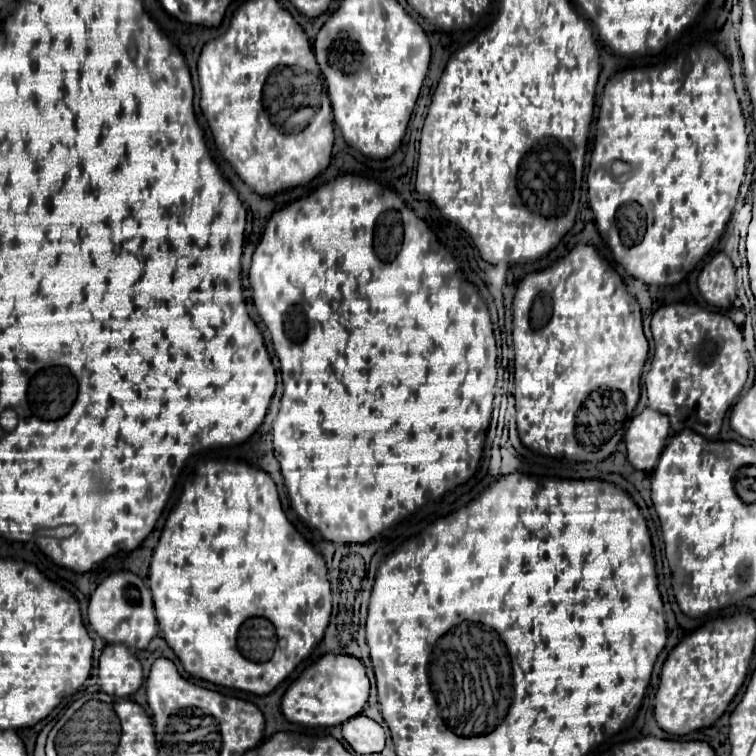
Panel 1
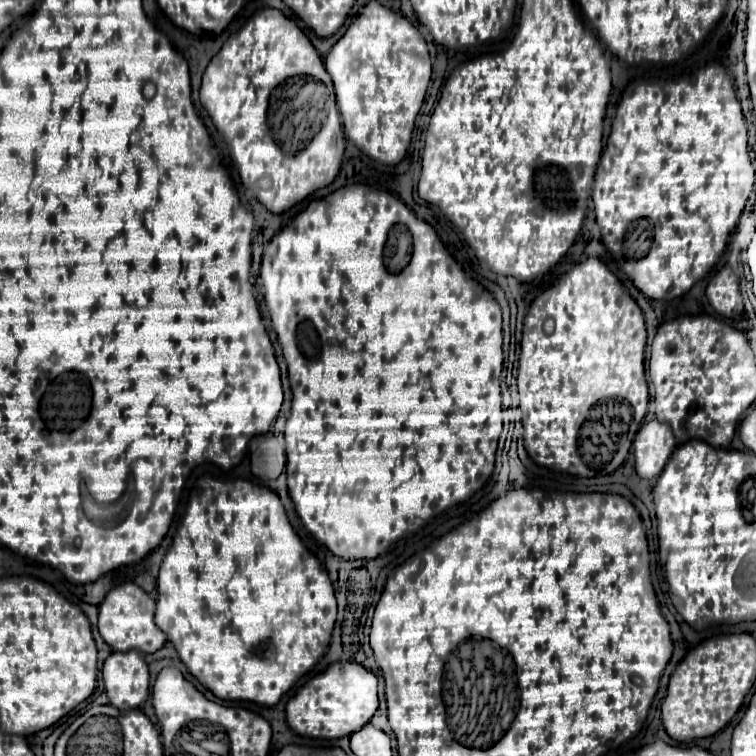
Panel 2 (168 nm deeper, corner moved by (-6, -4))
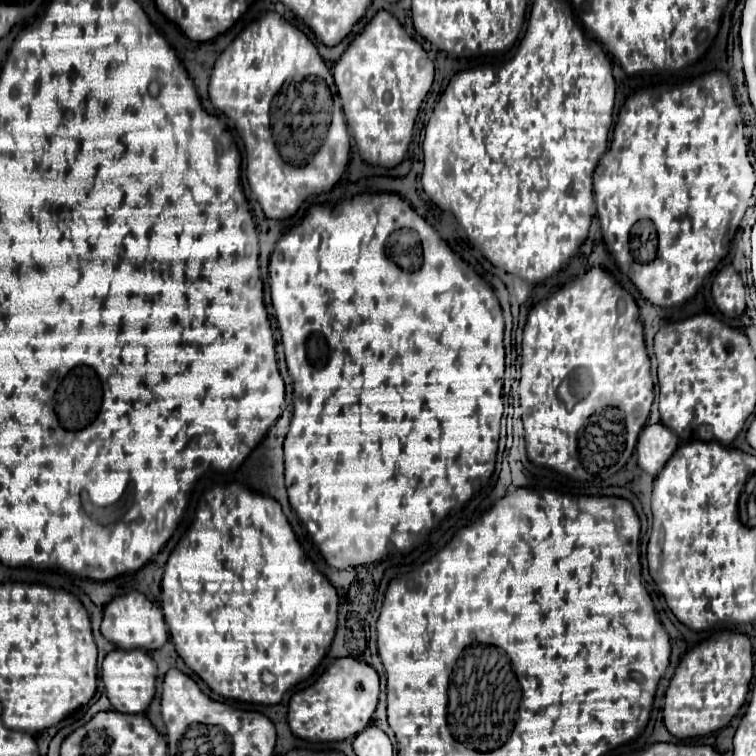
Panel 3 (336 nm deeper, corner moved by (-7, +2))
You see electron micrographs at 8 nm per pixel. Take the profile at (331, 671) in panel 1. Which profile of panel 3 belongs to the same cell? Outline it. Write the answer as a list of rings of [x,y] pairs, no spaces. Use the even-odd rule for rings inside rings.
[[[355,657],[337,659],[311,687],[297,691],[289,701],[289,727],[307,741],[343,741],[361,733],[377,707],[379,675]]]

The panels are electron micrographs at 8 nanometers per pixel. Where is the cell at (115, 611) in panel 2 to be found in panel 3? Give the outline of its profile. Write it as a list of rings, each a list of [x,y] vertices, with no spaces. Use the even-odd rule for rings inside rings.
[[[129,591],[125,595],[117,595],[105,605],[101,635],[107,641],[115,643],[119,649],[145,649],[145,651],[159,649],[169,639],[161,609],[155,603],[151,603],[141,591]]]

